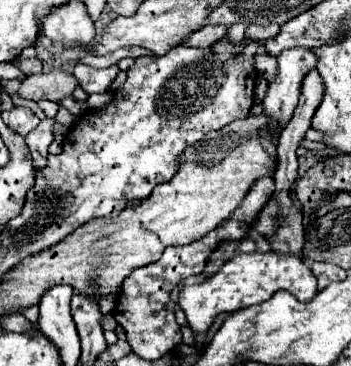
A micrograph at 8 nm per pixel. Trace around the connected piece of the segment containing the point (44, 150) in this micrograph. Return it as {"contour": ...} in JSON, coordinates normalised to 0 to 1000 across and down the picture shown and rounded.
{"contour":[[[125,322],[80,372],[74,372],[74,393],[97,443],[97,464],[120,464],[120,454],[131,454],[131,426],[137,426],[137,399],[154,383],[148,372],[148,339],[154,328]]]}

